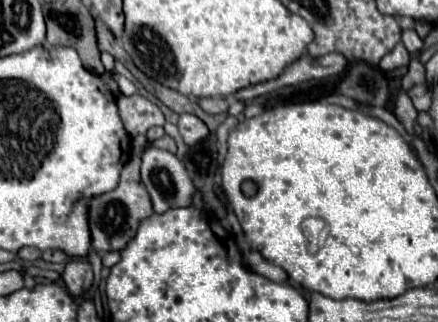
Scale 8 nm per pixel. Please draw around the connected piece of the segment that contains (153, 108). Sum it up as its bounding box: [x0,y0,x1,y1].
[118,95,164,137]

